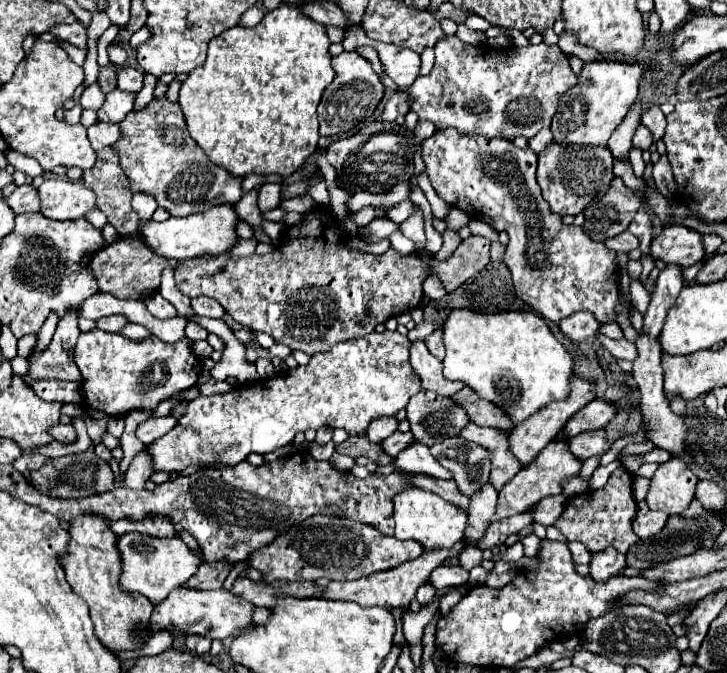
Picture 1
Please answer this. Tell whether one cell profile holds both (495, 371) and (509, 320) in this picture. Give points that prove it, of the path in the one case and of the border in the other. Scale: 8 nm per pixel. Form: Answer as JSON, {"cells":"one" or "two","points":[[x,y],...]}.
{"cells":"one","points":[[500,346]]}

